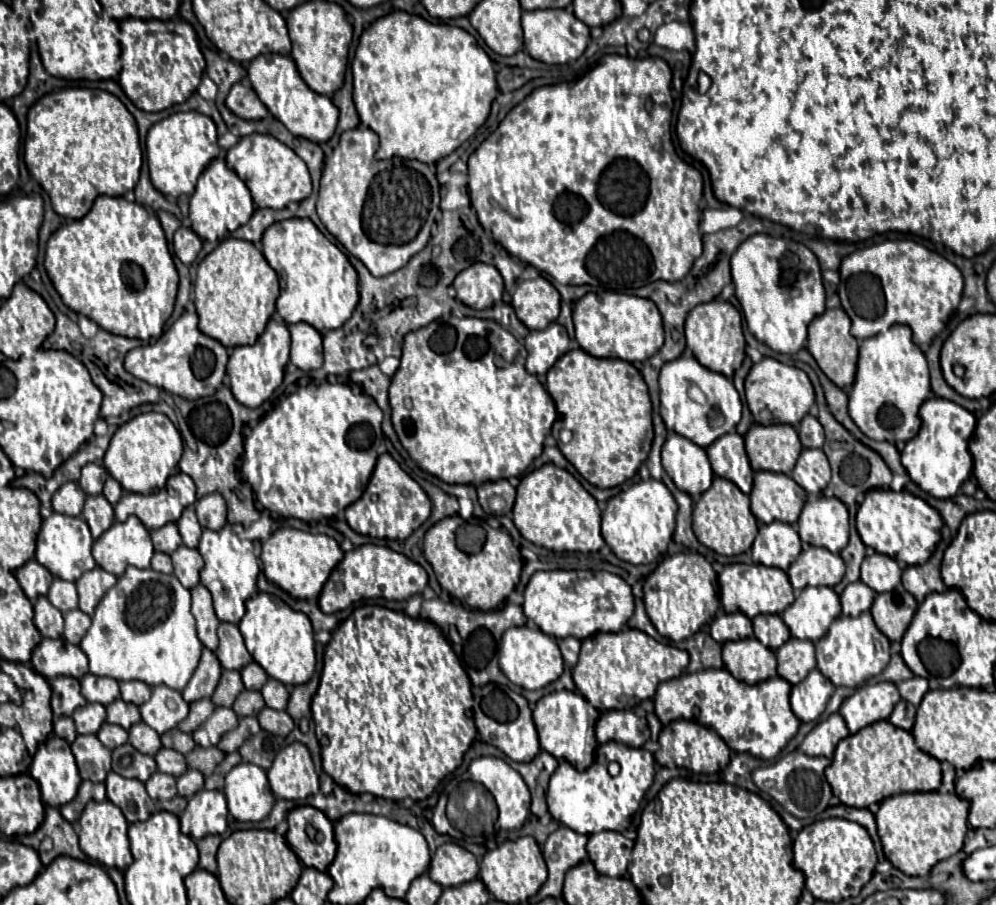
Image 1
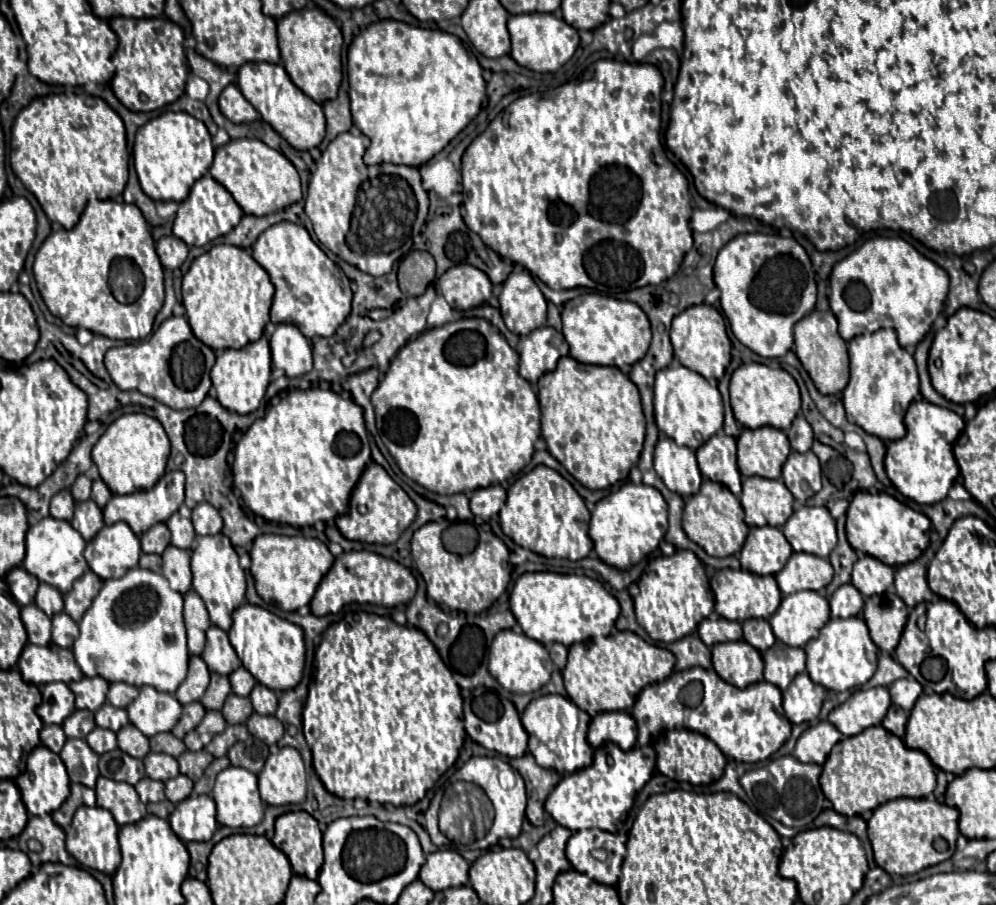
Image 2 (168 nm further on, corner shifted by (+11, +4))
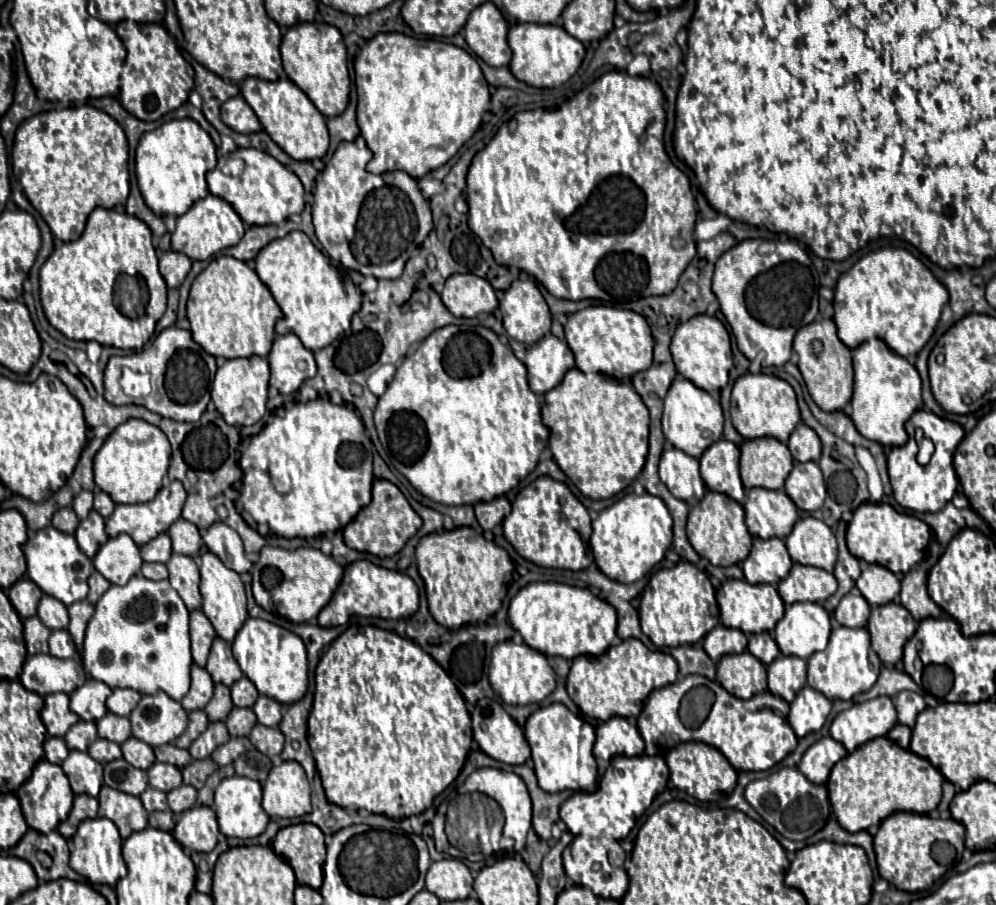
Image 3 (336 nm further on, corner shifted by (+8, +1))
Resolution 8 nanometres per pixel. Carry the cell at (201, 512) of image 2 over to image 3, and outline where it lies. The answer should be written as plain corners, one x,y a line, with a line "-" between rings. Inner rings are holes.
217,522
213,524
205,534
203,534
203,542
207,544
207,548
221,558
221,562
235,570
237,574
249,572
251,570
251,562
245,556
245,548
243,542
239,538
239,534
229,528
225,522

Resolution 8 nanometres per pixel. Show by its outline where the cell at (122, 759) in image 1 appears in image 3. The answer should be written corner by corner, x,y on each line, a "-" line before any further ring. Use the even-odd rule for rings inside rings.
123,758
105,764
105,784
109,788
139,796
147,788
147,772
127,764

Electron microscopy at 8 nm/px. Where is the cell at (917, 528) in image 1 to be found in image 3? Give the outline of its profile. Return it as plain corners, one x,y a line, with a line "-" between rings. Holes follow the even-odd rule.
863,502
853,512
853,520
847,528
847,548
855,558
871,564
881,564
895,574
899,572
905,574
915,564
919,564
927,554
929,540
931,540
931,528
927,528
927,524
923,524
915,516
899,514
889,504

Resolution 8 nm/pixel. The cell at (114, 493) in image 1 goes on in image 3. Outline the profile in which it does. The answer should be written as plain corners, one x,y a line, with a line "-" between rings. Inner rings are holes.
93,490
93,492
95,492
93,508
95,508
103,518
109,518
109,516
111,516
111,512
113,512
113,508
115,508
113,500
111,500
111,498
109,498
109,494
105,494
103,490

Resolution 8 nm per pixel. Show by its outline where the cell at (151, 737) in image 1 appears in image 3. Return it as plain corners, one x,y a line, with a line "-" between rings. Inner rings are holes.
133,736
121,744
121,750
123,750
123,758
135,768
147,770
155,762
153,748
149,744
143,744
141,740
137,740

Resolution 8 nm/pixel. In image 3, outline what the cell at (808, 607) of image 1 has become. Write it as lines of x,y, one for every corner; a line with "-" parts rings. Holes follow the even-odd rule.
795,602
775,626
775,642
783,656
799,656
807,660
813,652
827,646
831,634
829,612
821,604

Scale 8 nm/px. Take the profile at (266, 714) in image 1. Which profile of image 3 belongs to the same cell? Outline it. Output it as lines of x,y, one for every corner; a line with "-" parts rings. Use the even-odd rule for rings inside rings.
257,724
251,734
249,734
249,740
251,744
265,756
279,756
281,750
283,750
283,734
279,728
267,728
267,726
261,726

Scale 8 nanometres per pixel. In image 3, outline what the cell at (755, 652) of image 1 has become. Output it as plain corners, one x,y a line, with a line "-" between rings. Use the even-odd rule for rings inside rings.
749,652
723,656
717,662
717,680
727,692
741,700
749,700
767,690
765,666

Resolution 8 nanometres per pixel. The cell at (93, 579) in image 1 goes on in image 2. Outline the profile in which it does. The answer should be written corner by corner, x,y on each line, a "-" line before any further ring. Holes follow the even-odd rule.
88,569
80,579
74,581
74,587
64,595
64,611
74,621
80,621
80,617
92,603
92,597
96,597
96,593
100,591
101,585
102,579

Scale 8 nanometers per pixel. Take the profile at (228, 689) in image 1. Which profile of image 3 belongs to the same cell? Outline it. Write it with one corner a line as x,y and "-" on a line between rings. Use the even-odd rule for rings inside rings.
215,684
215,694
211,702
205,706
205,714
209,716
209,722
223,722
233,708
229,688
223,684

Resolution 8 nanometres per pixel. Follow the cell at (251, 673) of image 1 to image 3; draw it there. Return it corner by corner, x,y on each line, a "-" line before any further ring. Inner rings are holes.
243,676
241,680
237,680
231,686
231,698
237,708
251,708
255,704
255,700
259,698
259,692
257,692
255,684

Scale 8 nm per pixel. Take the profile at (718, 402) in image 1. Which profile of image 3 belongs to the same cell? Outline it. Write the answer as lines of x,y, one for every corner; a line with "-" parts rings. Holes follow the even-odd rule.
677,376
664,399
662,432
665,438
685,454
701,458
705,448
721,438
723,432
723,412
717,400
713,400
705,390
697,388
693,382

